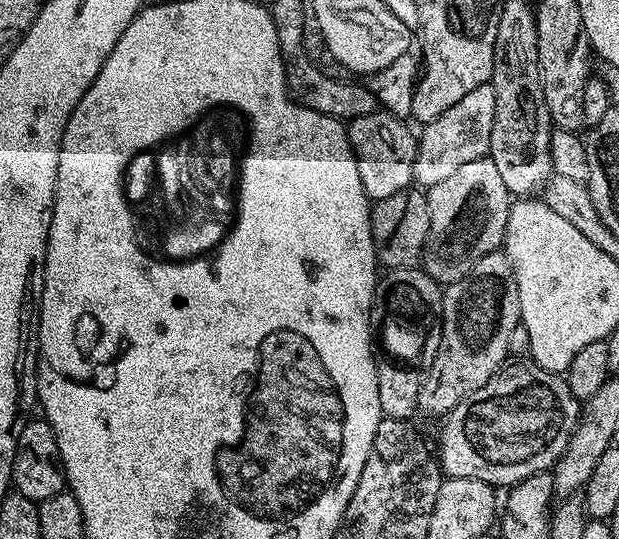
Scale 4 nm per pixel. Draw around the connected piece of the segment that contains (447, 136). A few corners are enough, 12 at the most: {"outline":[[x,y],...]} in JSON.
{"outline":[[492,82],[421,130],[412,160],[422,188],[488,156]]}

